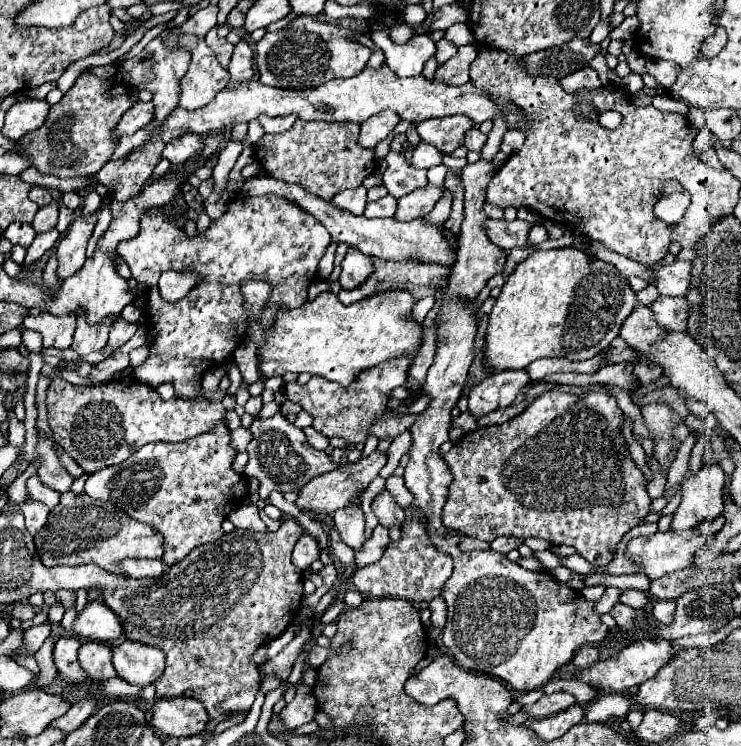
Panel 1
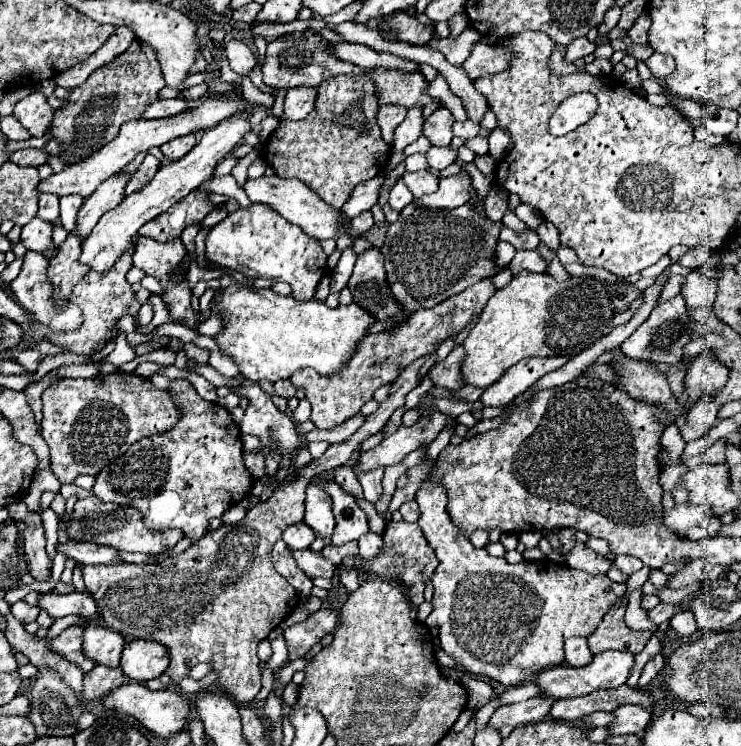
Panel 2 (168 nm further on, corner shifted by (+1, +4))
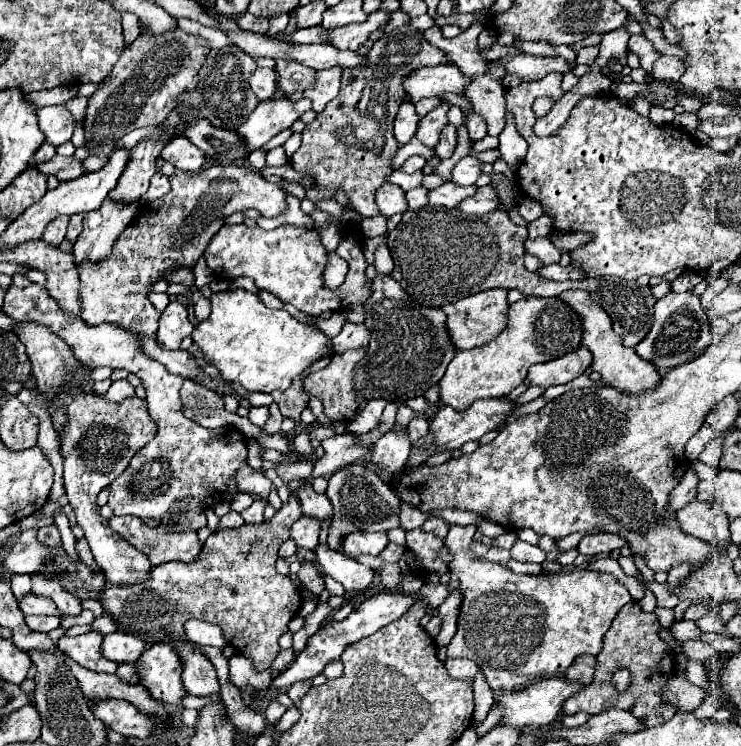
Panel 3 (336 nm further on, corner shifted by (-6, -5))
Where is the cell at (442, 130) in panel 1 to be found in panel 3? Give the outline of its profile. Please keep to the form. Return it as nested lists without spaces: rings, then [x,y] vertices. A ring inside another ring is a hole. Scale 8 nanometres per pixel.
[[[445,125],[441,135],[439,135],[439,143],[435,147],[435,153],[441,157],[441,159],[449,159],[455,151],[455,145],[457,145],[457,137],[455,137],[455,125]]]

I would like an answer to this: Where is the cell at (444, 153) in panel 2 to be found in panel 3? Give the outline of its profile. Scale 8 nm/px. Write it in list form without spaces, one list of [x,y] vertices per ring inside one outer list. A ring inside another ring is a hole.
[[[467,155],[463,157],[451,171],[451,177],[453,177],[453,183],[457,185],[475,185],[481,169],[479,169],[479,159]]]

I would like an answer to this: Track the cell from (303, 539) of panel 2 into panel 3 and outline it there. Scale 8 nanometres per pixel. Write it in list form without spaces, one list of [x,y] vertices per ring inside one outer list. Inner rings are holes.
[[[301,517],[297,523],[291,527],[291,539],[295,541],[297,547],[305,549],[315,549],[319,545],[319,523],[311,517]]]

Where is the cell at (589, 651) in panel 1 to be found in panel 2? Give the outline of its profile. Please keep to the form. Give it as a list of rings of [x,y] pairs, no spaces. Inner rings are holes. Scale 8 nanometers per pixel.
[[[582,636],[568,638],[564,644],[564,650],[566,650],[566,664],[568,666],[578,668],[578,666],[590,664],[590,660],[592,660],[592,652],[588,650],[586,638],[582,638]]]

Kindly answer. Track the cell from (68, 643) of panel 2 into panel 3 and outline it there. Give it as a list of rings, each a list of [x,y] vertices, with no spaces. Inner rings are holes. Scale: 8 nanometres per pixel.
[[[91,631],[91,633],[79,635],[79,637],[61,637],[57,641],[57,647],[89,671],[115,673],[117,663],[113,663],[101,655],[101,639],[103,639],[101,633]]]

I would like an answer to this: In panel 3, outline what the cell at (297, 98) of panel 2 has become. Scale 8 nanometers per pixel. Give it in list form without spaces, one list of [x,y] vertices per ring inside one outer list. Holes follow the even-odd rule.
[[[341,67],[323,69],[317,73],[315,87],[303,93],[303,97],[313,103],[315,113],[321,113],[325,105],[339,93],[339,81],[341,81]]]

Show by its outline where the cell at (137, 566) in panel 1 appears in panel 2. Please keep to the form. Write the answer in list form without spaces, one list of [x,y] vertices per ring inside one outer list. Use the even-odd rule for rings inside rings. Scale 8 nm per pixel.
[[[68,540],[64,544],[58,544],[56,552],[62,552],[68,558],[74,558],[76,562],[82,562],[82,564],[118,564],[120,562],[116,558],[118,550],[114,550],[112,546],[98,546],[94,542]]]

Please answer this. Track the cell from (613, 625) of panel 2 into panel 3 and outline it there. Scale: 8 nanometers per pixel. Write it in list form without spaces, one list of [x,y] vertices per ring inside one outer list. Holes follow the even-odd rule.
[[[637,601],[623,605],[603,637],[603,649],[597,655],[593,683],[589,683],[585,691],[579,691],[573,699],[567,699],[563,703],[563,715],[575,715],[579,711],[597,715],[599,711],[609,711],[613,707],[619,707],[625,711],[633,711],[633,715],[639,721],[643,721],[647,727],[655,727],[669,721],[677,709],[661,701],[661,687],[675,671],[675,653],[659,637],[657,629],[659,629],[659,621],[655,613],[645,613],[637,605]],[[617,667],[625,667],[633,675],[633,683],[623,693],[617,693],[617,689],[611,685],[611,675],[613,671],[617,671]]]

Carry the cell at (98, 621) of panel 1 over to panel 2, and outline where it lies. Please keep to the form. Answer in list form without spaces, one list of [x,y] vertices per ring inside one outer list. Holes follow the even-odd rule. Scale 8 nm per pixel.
[[[44,592],[38,594],[38,606],[44,608],[52,618],[62,618],[66,614],[80,614],[86,620],[96,620],[98,618],[98,606],[94,598],[86,592],[72,592],[72,594],[56,594]]]

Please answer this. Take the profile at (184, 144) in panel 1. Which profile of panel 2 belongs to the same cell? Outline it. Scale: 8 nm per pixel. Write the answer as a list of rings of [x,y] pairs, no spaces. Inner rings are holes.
[[[186,134],[180,138],[174,138],[170,142],[166,142],[160,150],[168,160],[180,160],[182,156],[186,156],[192,148],[196,146],[196,136],[194,134]]]

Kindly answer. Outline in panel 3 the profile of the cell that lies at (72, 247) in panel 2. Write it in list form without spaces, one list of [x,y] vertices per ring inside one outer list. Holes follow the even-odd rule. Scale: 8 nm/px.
[[[105,199],[97,211],[85,213],[83,231],[73,245],[75,261],[87,259],[97,263],[105,259],[111,253],[117,237],[135,217],[137,207],[139,203],[133,203],[133,207],[113,207],[113,203]]]

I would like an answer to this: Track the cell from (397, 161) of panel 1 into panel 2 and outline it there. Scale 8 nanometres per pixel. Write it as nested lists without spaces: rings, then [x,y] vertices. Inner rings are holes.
[[[420,170],[420,172],[410,172],[402,176],[404,184],[410,188],[410,192],[414,194],[414,198],[422,198],[426,194],[432,194],[434,190],[438,190],[438,178],[434,174],[430,174],[428,170]]]

